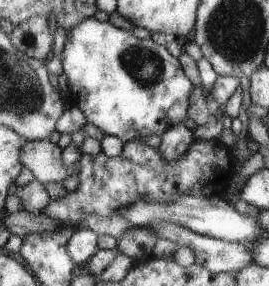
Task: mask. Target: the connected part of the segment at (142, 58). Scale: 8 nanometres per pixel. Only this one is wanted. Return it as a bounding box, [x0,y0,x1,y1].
[61,16,194,144]

